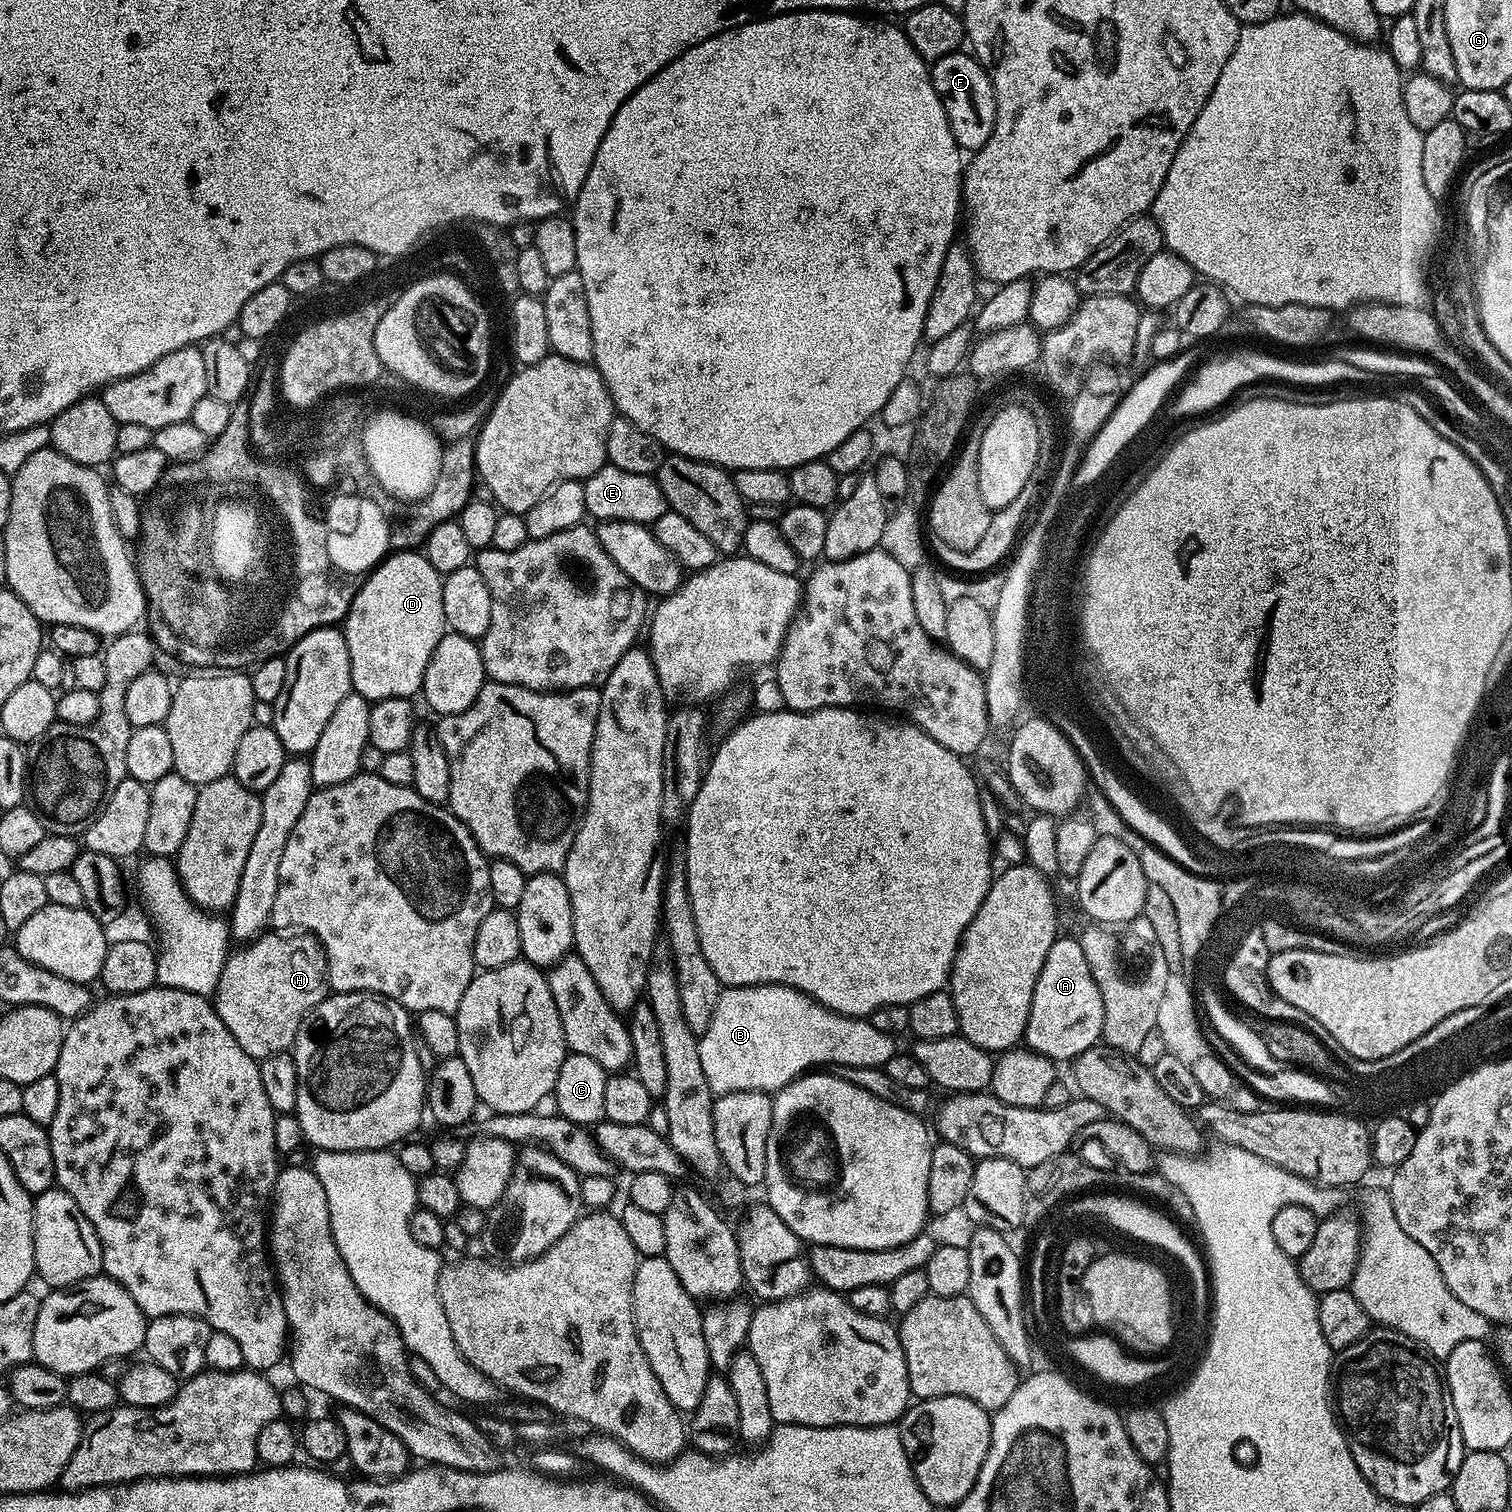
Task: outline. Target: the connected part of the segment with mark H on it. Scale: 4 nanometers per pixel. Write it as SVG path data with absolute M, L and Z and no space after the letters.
M261 934L255 940L245 943L231 953L222 966L218 986L214 993L216 1014L226 1030L238 1042L238 1046L259 1062L279 1052L288 1052L296 1043L300 1025L312 1009L320 1004L326 995L326 973L324 951L319 942L307 934Z

